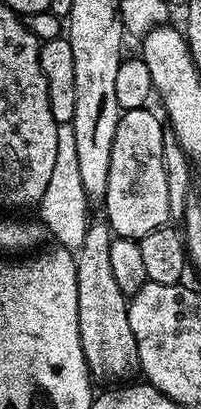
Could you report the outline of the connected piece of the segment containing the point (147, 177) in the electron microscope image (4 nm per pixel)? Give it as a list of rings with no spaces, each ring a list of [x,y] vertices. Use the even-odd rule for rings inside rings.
[[[146,107],[123,111],[118,118],[116,137],[112,141],[112,169],[108,169],[108,193],[104,200],[104,206],[106,206],[104,219],[117,238],[143,239],[145,235],[152,233],[152,229],[167,226],[170,219],[168,173],[164,169],[164,153],[162,152],[164,123],[161,118],[159,119]]]

